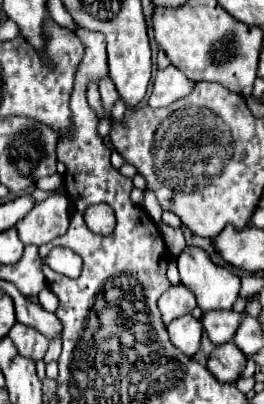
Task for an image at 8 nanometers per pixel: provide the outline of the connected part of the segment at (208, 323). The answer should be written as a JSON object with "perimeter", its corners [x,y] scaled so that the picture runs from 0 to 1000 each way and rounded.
{"perimeter":[[[795,767],[758,797],[803,851],[848,851],[879,842],[879,832],[894,827],[894,802],[909,802],[917,787],[924,772],[902,777],[886,767]]]}

